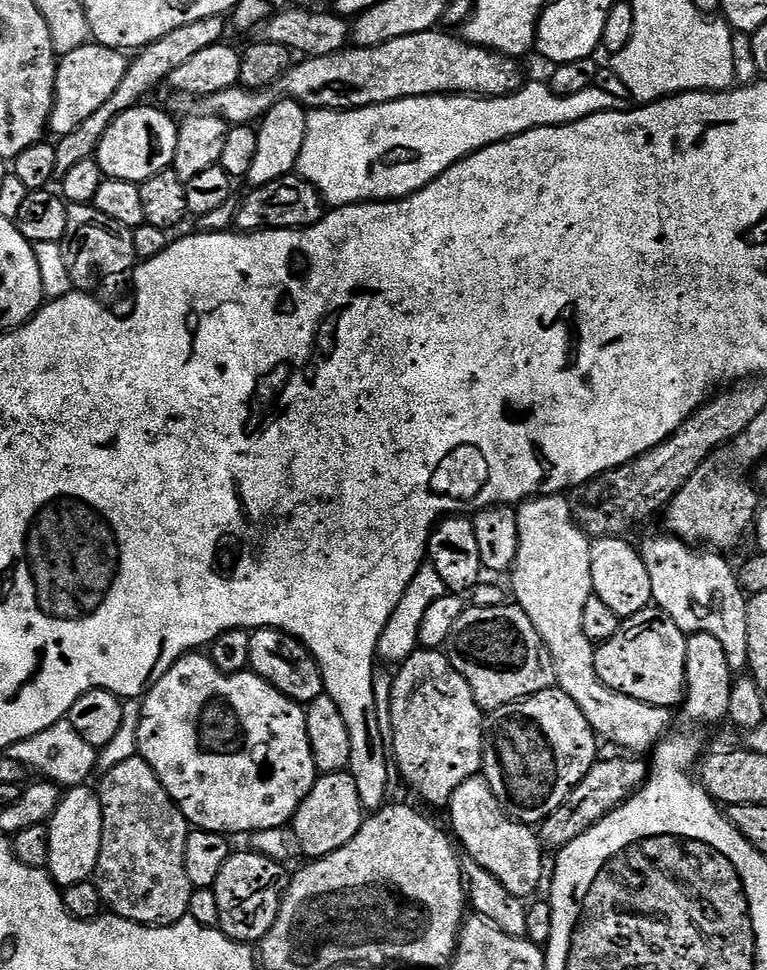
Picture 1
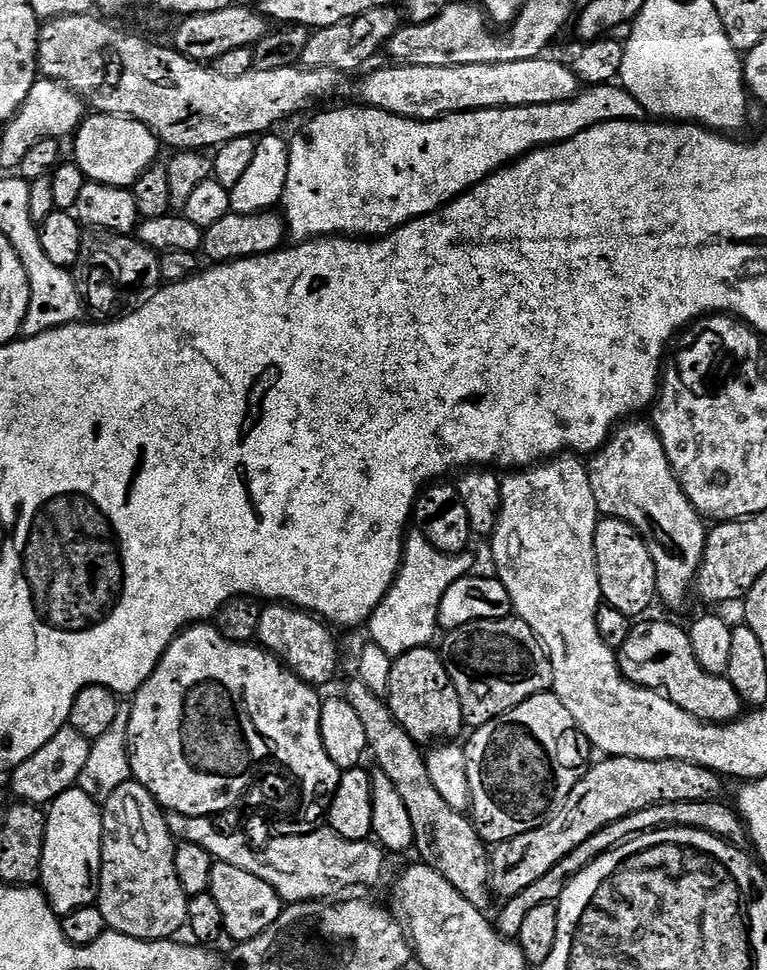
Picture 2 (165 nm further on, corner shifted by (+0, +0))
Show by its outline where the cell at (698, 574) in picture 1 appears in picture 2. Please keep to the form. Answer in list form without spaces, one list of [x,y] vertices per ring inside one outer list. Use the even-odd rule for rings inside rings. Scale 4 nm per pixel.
[[[640,418],[621,423],[587,465],[597,513],[634,526],[654,558],[657,597],[672,608],[682,607],[702,562],[706,520],[677,482],[655,428]]]

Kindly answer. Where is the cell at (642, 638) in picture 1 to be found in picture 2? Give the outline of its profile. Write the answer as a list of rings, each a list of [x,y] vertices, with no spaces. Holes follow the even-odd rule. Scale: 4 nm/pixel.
[[[647,620],[633,623],[630,638],[626,638],[618,650],[624,677],[639,688],[659,692],[686,710],[686,714],[705,720],[707,724],[727,724],[737,719],[742,712],[742,702],[738,698],[738,690],[730,686],[727,675],[715,676],[700,665],[694,654],[694,646],[683,627],[680,629],[668,620]]]

